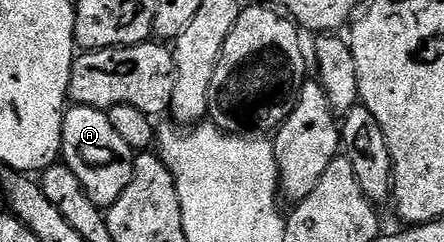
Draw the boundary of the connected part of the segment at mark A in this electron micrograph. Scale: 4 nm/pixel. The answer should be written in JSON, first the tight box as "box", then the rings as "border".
{"box":[62,105,136,209],"border":[[[71,105],[63,113],[62,162],[73,169],[73,177],[81,181],[83,192],[101,209],[114,205],[117,197],[125,193],[125,185],[133,181],[133,165],[136,152],[125,145],[123,138],[113,130],[106,111],[95,107]]]}

